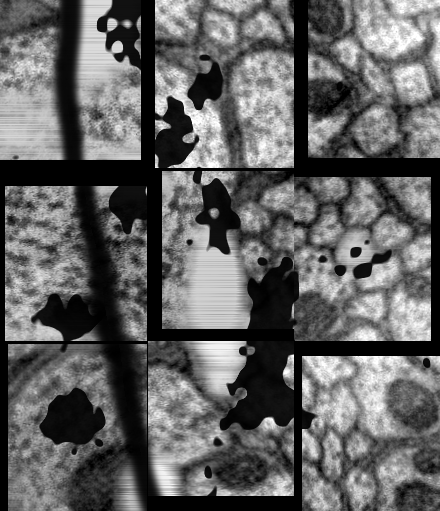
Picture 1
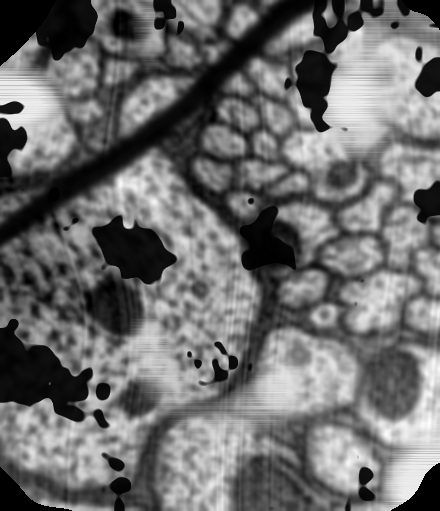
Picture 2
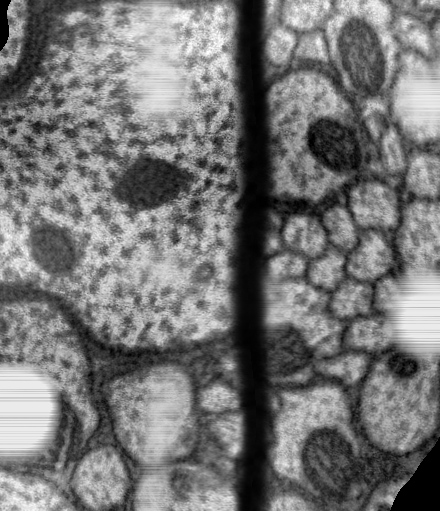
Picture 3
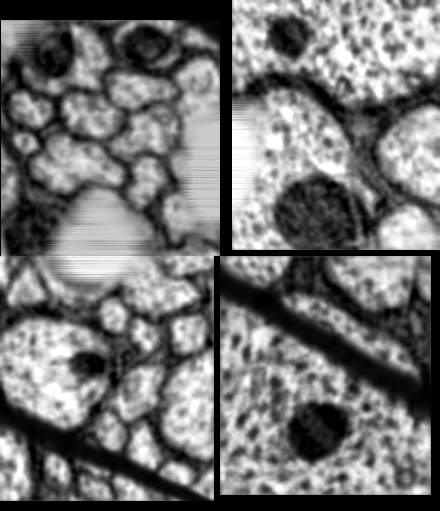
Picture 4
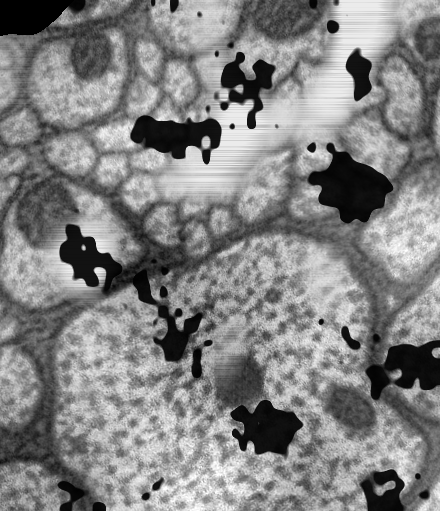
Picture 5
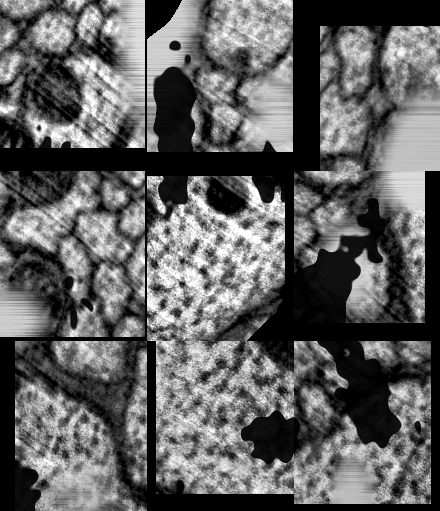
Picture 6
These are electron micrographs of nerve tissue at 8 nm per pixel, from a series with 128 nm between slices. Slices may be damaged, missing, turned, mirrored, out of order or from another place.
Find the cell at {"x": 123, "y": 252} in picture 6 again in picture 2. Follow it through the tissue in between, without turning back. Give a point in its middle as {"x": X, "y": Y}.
{"x": 405, "y": 232}

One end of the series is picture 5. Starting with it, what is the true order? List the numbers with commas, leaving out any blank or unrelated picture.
5, 6, 3, 1, 4, 2

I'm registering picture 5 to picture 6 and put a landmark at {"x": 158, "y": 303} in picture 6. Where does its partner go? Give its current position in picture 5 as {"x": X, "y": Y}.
{"x": 239, "y": 475}

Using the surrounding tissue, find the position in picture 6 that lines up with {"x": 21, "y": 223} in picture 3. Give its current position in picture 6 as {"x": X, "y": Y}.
{"x": 234, "y": 222}

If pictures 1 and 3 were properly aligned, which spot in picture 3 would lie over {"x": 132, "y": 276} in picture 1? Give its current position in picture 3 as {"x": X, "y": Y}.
{"x": 206, "y": 238}

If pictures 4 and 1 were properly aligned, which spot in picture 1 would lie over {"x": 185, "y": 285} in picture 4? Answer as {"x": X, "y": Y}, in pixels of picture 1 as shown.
{"x": 406, "y": 24}

